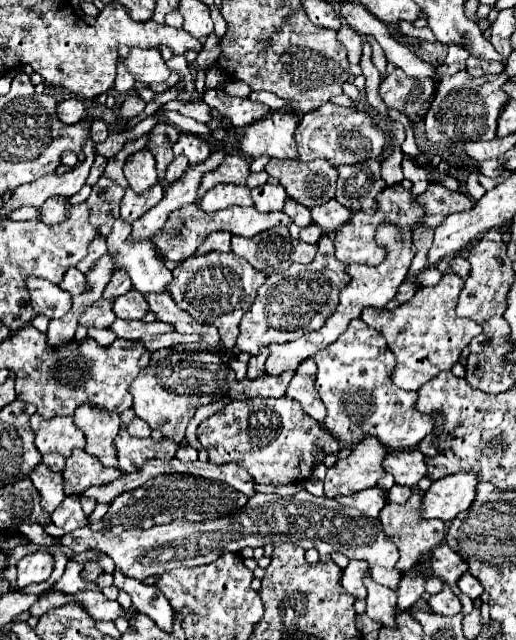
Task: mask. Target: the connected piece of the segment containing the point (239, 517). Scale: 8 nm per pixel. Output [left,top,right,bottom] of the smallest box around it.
[59,490,401,590]

